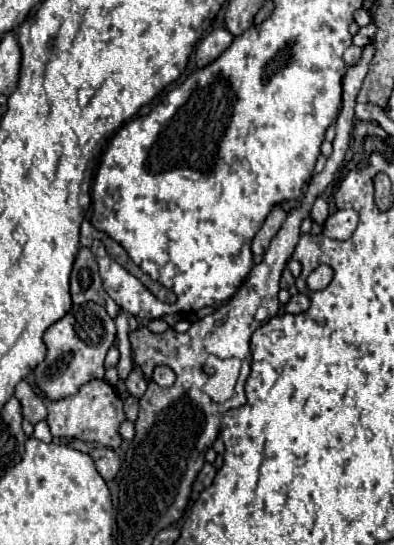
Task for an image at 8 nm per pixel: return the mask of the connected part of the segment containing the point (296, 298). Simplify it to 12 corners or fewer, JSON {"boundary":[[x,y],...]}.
{"boundary":[[293,295],[287,301],[287,313],[301,313],[309,307],[305,295]]}

